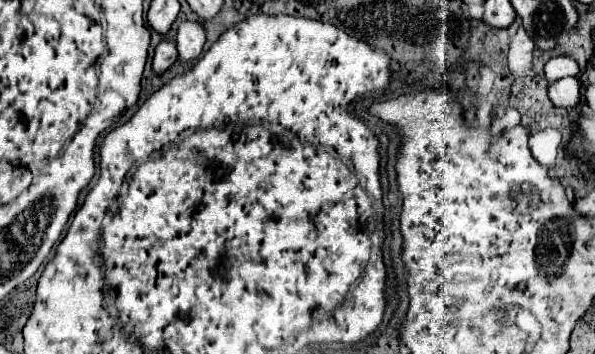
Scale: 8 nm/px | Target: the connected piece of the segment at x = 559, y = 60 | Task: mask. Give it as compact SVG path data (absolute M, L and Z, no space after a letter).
M559 55L559 57L553 57L553 59L547 61L547 65L545 65L545 77L547 77L549 85L553 85L555 81L559 81L563 77L569 77L569 75L571 77L579 75L579 65L577 65L575 59Z

